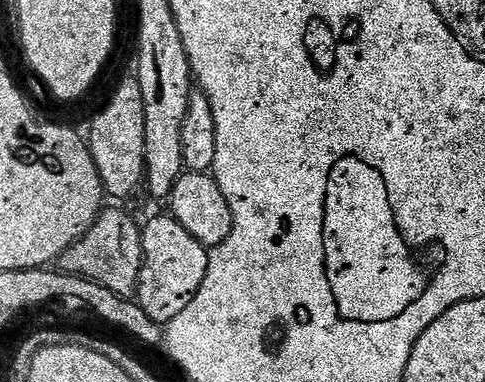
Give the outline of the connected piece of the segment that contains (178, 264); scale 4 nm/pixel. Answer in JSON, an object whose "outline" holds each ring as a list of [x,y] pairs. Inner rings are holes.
{"outline":[[[151,218],[142,223],[143,231],[143,267],[139,273],[139,289],[137,301],[139,307],[149,316],[149,320],[160,324],[172,322],[185,308],[189,308],[189,300],[197,296],[201,284],[205,280],[205,272],[209,268],[208,247],[203,246],[176,218]]]}

